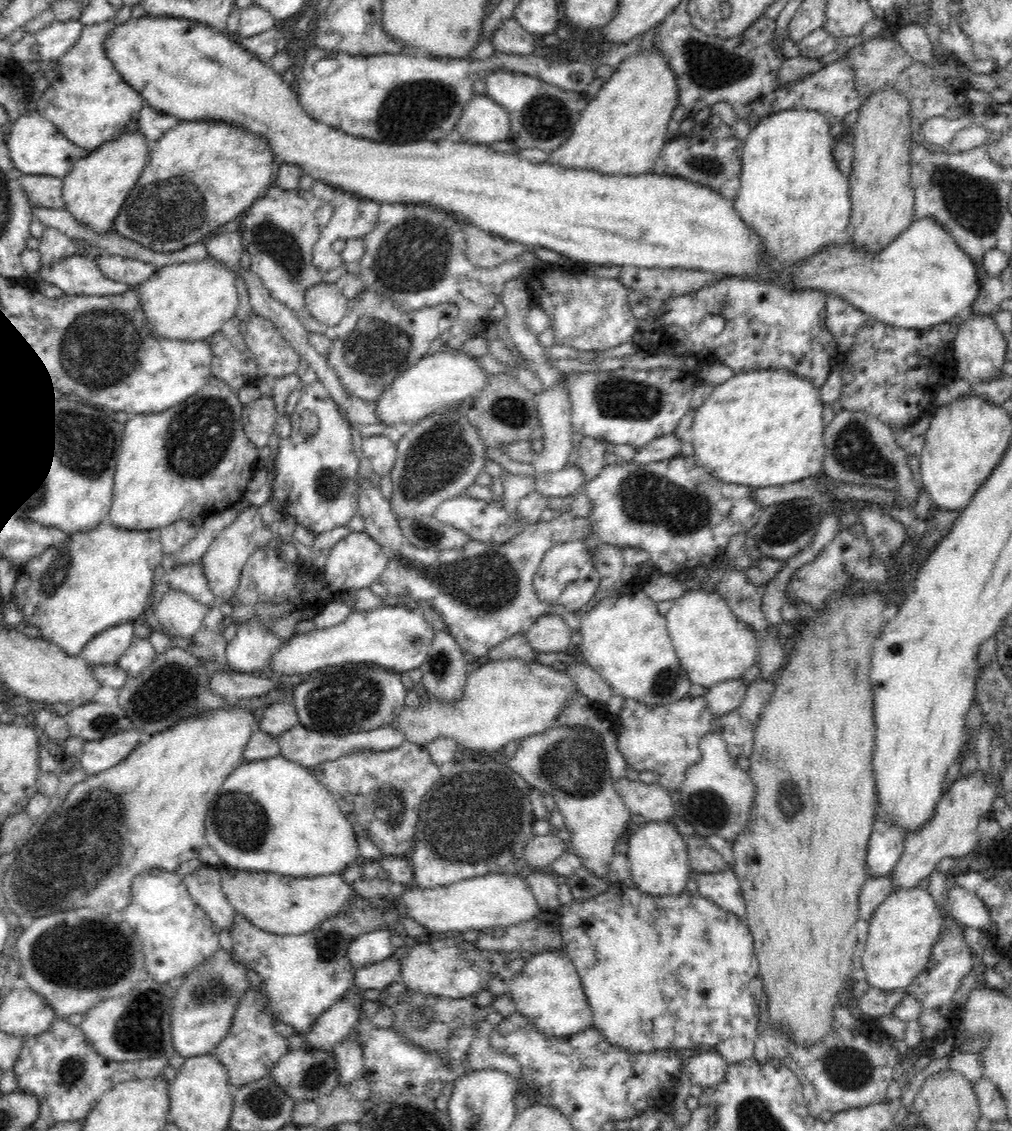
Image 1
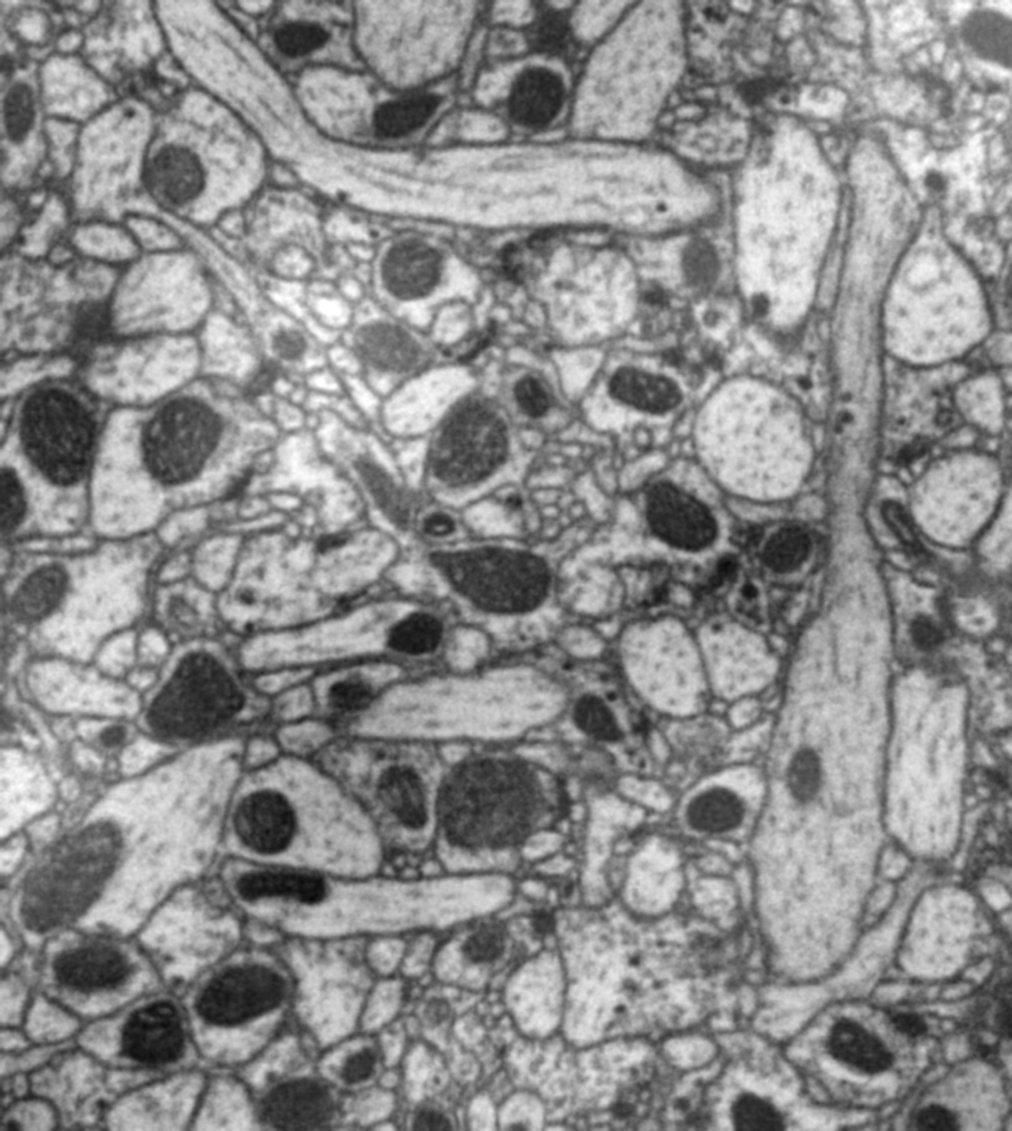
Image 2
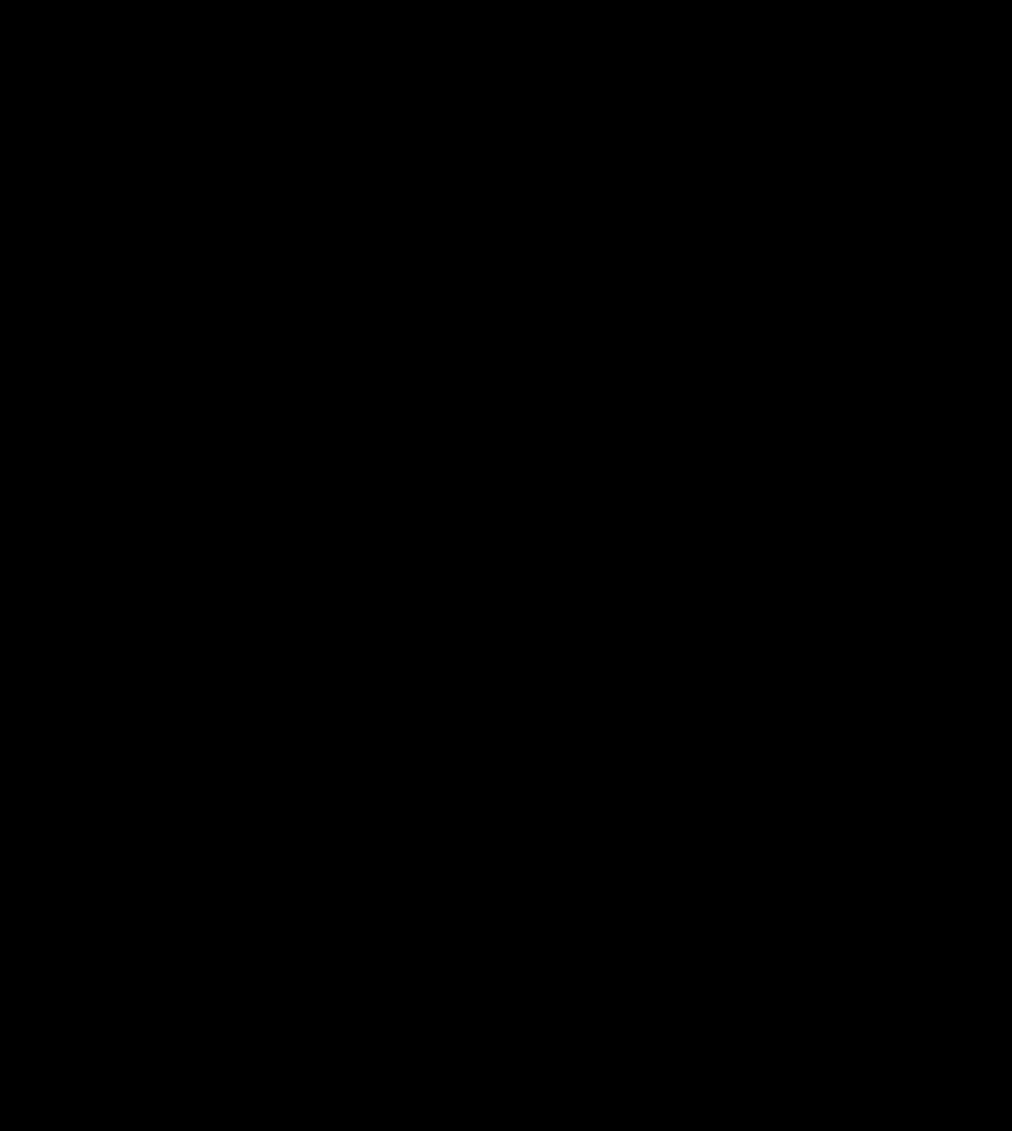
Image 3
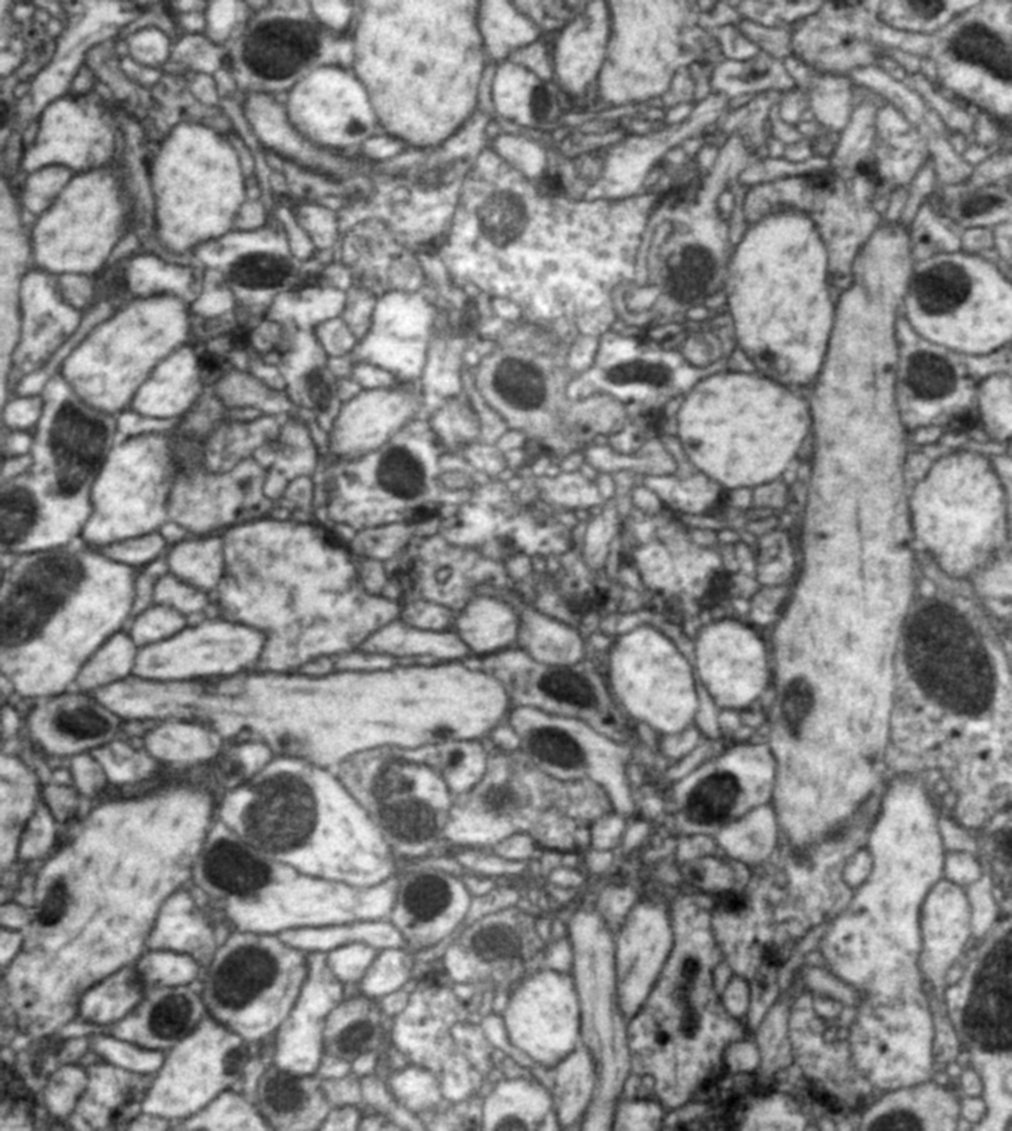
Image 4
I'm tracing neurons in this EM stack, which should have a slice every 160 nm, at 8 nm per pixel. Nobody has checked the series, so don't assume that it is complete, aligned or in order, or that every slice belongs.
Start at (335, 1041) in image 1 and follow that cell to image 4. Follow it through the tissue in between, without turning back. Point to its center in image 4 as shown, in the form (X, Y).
(392, 967)

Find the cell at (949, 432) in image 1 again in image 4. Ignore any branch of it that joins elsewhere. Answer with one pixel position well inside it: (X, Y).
(960, 510)

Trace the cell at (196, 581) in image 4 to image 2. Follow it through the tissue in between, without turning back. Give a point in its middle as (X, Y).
(213, 562)

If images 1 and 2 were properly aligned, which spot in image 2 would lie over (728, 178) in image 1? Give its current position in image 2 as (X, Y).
(725, 159)

